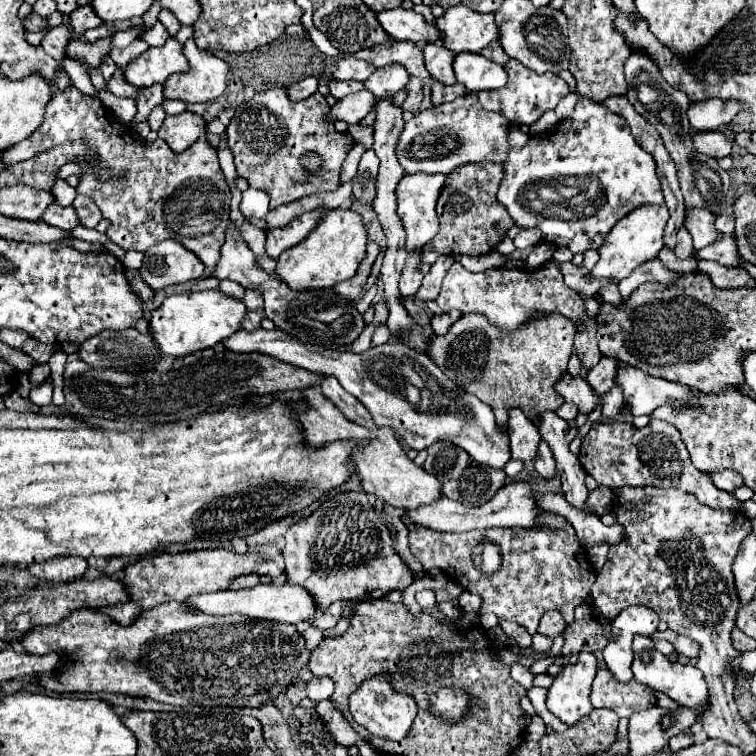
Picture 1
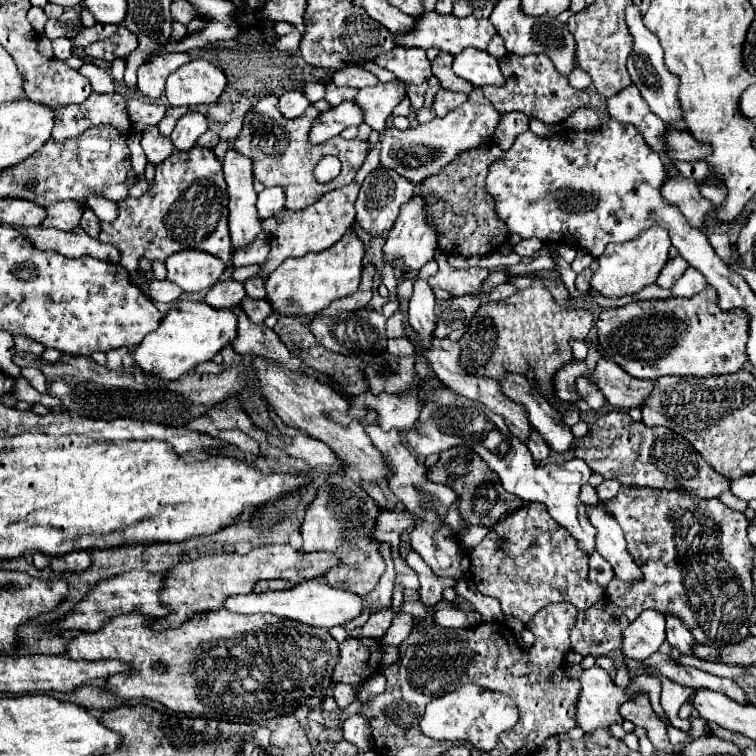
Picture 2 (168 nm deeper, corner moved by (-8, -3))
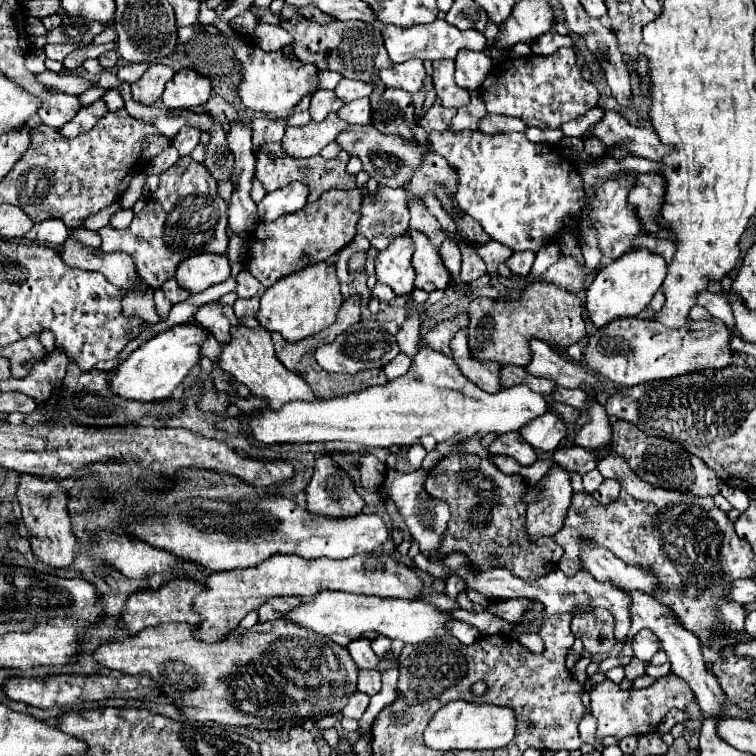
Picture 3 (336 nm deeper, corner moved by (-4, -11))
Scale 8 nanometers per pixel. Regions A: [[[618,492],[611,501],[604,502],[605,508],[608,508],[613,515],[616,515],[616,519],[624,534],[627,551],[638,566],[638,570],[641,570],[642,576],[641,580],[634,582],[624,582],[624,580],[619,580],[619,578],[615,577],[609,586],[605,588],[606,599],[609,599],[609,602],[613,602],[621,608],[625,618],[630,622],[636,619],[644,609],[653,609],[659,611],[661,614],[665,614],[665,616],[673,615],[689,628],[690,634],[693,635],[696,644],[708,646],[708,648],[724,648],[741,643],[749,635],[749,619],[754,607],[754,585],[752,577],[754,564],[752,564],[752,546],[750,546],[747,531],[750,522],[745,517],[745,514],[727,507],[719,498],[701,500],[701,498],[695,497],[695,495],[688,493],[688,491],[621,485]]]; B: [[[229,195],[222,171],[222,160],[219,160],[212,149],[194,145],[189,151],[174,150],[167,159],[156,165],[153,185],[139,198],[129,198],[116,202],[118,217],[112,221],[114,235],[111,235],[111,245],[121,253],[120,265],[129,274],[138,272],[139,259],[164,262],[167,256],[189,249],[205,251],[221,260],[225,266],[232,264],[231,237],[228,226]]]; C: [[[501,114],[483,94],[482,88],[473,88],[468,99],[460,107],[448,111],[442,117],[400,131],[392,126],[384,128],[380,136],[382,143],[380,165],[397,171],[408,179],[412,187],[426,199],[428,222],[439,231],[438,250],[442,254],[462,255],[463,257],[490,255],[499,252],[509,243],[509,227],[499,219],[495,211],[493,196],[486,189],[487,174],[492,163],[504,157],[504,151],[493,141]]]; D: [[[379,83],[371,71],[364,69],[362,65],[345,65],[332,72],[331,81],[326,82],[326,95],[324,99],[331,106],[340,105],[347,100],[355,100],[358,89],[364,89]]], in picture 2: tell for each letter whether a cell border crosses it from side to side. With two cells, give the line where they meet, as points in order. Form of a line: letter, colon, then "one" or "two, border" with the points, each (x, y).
A: one
B: one
C: two, border (492, 141), (490, 140), (475, 149), (462, 153), (439, 173), (427, 178), (417, 190)
D: two, border (330, 81), (338, 85), (352, 86), (357, 89)

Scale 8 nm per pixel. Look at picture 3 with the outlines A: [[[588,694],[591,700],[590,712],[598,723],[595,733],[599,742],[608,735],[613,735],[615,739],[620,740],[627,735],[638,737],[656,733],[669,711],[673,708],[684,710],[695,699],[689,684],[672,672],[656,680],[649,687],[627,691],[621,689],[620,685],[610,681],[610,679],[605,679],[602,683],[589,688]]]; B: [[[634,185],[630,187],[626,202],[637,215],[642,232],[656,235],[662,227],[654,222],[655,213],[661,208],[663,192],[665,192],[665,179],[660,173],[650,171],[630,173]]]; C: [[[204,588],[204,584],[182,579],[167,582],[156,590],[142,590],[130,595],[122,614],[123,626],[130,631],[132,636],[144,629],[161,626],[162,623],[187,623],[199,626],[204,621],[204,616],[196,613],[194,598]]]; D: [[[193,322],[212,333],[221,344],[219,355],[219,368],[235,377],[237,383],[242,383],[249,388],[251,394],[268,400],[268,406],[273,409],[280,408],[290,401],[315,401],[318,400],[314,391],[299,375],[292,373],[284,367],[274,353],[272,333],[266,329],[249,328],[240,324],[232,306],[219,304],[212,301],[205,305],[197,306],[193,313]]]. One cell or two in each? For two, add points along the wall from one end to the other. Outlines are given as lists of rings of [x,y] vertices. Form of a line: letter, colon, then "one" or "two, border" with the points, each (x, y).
A: one
B: one
C: one
D: two, border (240, 324), (236, 324), (230, 329), (229, 339), (221, 344)

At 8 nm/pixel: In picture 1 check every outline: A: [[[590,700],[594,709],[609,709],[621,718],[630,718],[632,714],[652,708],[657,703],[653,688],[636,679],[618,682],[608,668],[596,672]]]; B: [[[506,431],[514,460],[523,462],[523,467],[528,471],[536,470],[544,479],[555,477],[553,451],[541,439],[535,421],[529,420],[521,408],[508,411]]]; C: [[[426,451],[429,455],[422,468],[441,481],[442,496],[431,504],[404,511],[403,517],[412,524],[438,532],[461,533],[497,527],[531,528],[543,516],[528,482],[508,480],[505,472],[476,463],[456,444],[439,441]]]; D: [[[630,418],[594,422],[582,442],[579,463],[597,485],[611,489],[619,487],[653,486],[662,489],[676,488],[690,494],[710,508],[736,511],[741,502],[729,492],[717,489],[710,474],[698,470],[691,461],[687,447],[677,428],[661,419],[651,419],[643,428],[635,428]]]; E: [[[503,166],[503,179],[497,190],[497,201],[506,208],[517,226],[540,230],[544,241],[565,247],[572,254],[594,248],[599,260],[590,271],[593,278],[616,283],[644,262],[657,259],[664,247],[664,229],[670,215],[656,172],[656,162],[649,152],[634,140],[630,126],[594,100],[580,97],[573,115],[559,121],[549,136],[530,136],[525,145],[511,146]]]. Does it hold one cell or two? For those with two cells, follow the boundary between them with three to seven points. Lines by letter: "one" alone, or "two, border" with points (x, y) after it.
A: one
B: two, border (541, 439), (537, 443), (536, 454), (532, 459), (534, 469)
C: two, border (509, 480), (488, 500), (478, 506), (464, 505), (460, 501), (442, 496)
D: one
E: two, border (664, 203), (635, 207), (606, 234), (600, 246), (596, 249)

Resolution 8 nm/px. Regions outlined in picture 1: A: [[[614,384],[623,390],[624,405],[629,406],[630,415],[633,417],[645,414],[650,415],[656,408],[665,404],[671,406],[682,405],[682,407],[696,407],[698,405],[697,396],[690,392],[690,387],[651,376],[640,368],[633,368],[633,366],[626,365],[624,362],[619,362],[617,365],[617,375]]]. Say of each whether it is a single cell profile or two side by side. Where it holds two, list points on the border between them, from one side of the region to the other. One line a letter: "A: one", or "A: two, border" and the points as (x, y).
A: one

